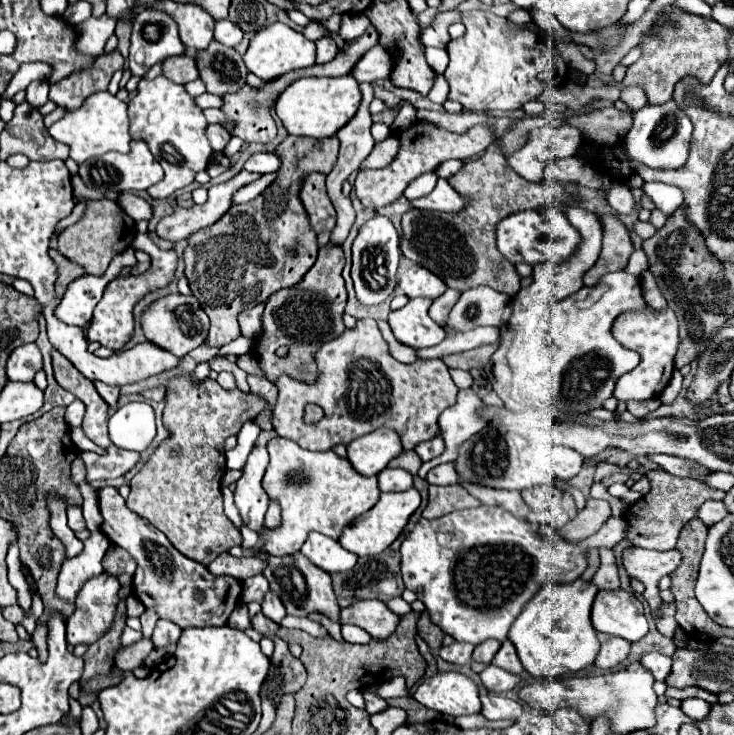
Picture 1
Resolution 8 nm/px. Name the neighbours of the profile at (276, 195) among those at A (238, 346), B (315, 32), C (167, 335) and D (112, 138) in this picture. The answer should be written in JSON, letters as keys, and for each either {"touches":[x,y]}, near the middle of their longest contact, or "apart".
{"A":{"touches":[231,341]},"B":"apart","C":{"touches":[204,313]},"D":"apart"}

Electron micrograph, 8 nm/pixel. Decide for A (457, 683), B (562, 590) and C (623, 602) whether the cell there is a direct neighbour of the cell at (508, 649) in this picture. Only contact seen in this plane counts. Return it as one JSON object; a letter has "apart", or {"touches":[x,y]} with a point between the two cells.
{"A":"apart","B":{"touches":[517,653]},"C":"apart"}

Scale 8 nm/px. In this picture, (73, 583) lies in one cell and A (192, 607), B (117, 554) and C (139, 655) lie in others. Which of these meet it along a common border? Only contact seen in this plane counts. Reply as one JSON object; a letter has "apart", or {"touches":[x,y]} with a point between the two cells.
{"A":{"touches":[104,535]},"B":{"touches":[104,557]},"C":"apart"}

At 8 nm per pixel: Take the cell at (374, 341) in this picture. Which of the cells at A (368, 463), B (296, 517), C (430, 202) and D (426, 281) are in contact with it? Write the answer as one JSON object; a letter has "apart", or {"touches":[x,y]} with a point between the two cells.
{"A":{"touches":[377,429]},"B":{"touches":[301,445]},"C":"apart","D":"apart"}

